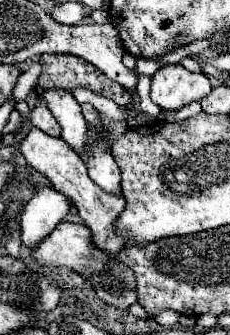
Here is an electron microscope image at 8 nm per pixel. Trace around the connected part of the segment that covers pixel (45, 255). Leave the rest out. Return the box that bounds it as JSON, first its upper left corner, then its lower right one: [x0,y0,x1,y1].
[33,222,109,280]

